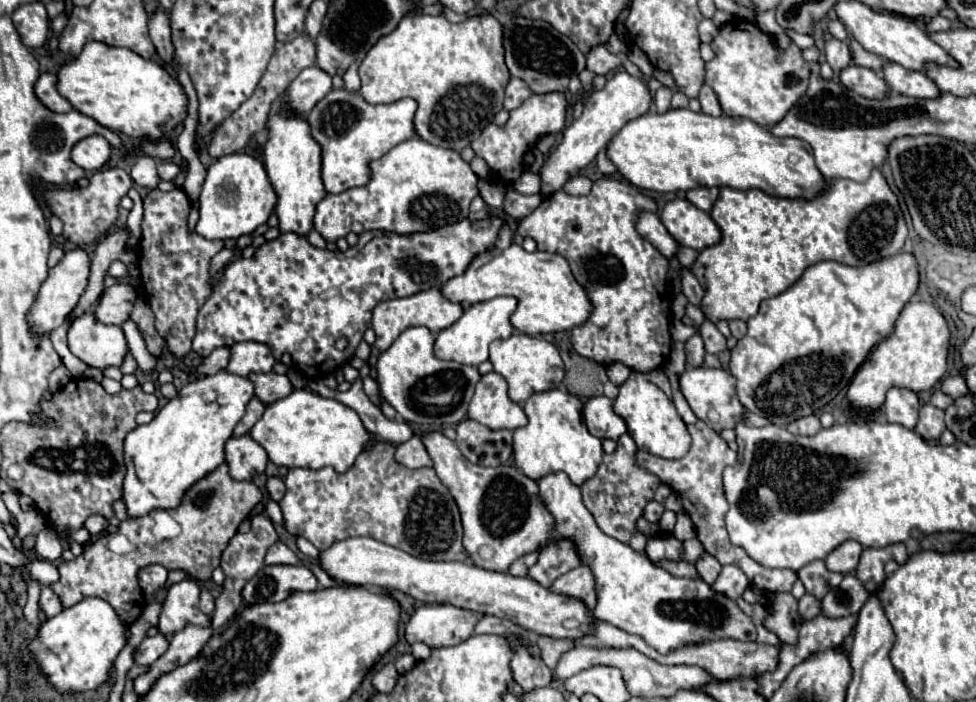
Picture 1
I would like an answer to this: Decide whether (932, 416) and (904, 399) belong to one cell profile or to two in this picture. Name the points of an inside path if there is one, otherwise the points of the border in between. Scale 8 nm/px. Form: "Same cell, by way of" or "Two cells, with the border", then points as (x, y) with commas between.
Two cells, with the border (915, 430), (915, 427), (918, 423), (920, 406), (922, 403)

